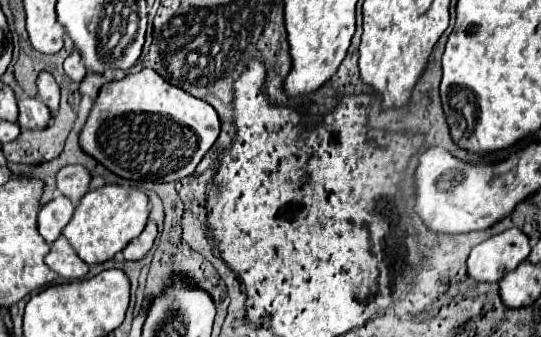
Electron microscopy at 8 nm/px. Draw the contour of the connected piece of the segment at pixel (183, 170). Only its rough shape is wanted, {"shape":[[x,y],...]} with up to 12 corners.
{"shape":[[154,69],[102,85],[80,147],[134,181],[190,177],[212,105]]}

